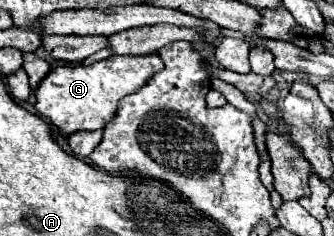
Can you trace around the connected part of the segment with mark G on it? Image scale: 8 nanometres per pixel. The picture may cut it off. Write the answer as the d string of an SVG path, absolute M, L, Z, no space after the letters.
M157 53L151 55L113 55L111 59L99 61L95 65L83 67L83 65L61 65L55 67L43 83L33 91L35 93L35 109L41 117L49 119L51 125L55 125L61 133L71 135L81 129L103 129L117 111L119 99L123 99L129 93L135 93L139 87L143 87L151 77L155 77L159 71L163 71L163 61Z

